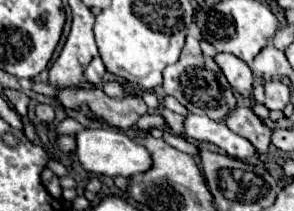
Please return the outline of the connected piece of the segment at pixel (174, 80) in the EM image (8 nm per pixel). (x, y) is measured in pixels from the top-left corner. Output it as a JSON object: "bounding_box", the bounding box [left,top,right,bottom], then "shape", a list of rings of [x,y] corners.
{"bounding_box":[164,35,236,121],"shape":[[[188,35],[186,45],[182,49],[180,59],[174,65],[168,65],[164,69],[164,91],[166,95],[176,97],[190,113],[196,115],[206,115],[214,121],[224,121],[230,111],[236,109],[236,93],[228,85],[228,79],[224,77],[222,69],[214,63],[212,57],[204,57],[200,51],[198,39]]]}

